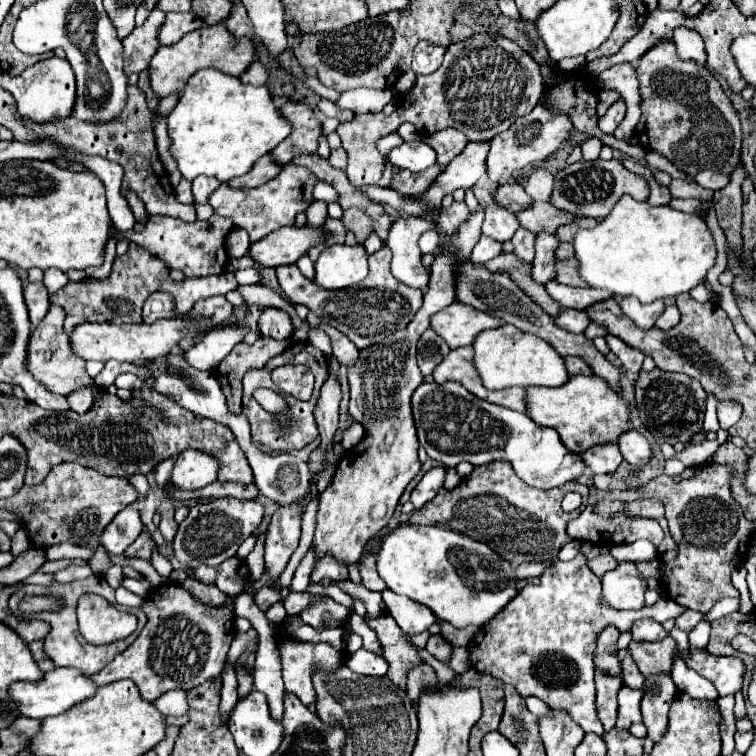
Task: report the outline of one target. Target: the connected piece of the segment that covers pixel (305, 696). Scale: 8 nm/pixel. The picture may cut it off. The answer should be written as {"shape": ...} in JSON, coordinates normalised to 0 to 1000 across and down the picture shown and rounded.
{"shape":[[[376,847],[370,854],[373,894],[381,915],[389,915],[399,931],[418,931],[413,894],[418,886],[447,886],[458,878],[452,860],[434,849],[413,852],[397,847]]]}

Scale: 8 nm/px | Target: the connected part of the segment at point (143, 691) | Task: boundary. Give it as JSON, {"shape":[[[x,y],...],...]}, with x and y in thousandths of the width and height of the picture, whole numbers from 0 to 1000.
{"shape":[[[220,772],[201,780],[188,807],[196,817],[190,833],[164,862],[122,894],[127,907],[172,897],[183,907],[188,926],[204,929],[222,913],[251,913],[294,892],[302,847],[307,852],[310,844],[310,810],[302,802],[270,802],[238,775]]]}

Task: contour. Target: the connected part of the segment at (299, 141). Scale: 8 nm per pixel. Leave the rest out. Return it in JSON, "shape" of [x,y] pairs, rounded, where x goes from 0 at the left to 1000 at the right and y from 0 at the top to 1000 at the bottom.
{"shape":[[[378,135],[370,143],[370,151],[386,164],[386,175],[378,185],[373,185],[365,198],[357,201],[357,206],[365,206],[370,217],[384,214],[389,206],[397,204],[413,204],[421,196],[421,180],[423,175],[423,161],[418,159],[415,148],[397,135]]]}

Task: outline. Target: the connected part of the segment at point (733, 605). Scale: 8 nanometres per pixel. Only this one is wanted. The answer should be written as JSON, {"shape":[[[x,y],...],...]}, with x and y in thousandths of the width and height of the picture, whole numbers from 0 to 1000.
{"shape":[[[955,791],[950,794],[937,810],[929,812],[931,823],[944,823],[958,815],[966,815],[968,810],[979,810],[979,791]]]}

